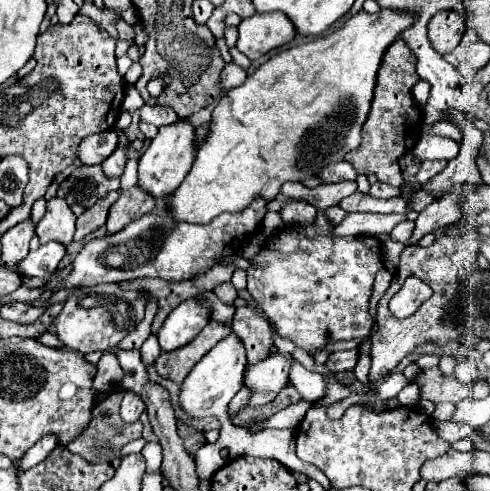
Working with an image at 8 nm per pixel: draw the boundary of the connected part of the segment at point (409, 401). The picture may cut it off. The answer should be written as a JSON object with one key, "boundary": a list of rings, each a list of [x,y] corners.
{"boundary":[[[408,383],[398,394],[397,400],[401,406],[414,406],[419,403],[420,389],[416,383]]]}

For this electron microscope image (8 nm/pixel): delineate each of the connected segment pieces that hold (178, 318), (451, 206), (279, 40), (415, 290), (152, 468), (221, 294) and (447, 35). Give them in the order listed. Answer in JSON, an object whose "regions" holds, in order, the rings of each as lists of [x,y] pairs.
{"regions":[[[[185,300],[166,318],[158,332],[158,342],[162,350],[176,350],[186,346],[206,324],[210,322],[208,308],[200,300]]],[[[450,194],[450,196],[444,196],[440,200],[434,200],[432,204],[428,204],[420,216],[416,218],[416,228],[410,236],[410,244],[418,244],[418,240],[422,240],[428,232],[434,232],[442,226],[450,226],[454,222],[460,220],[462,216],[462,206],[464,202],[464,196],[462,194]]],[[[284,12],[254,14],[240,22],[236,48],[250,60],[256,60],[266,52],[292,42],[294,36],[296,28]]],[[[410,276],[404,282],[404,288],[400,288],[390,300],[390,312],[400,320],[412,316],[424,304],[424,300],[430,298],[430,290],[432,288],[426,282],[416,276]]],[[[148,442],[141,453],[146,460],[146,472],[152,473],[160,469],[163,454],[159,442]]],[[[224,282],[224,284],[220,284],[220,286],[216,286],[214,290],[212,290],[222,302],[226,302],[226,304],[234,304],[234,300],[238,298],[238,294],[236,294],[236,288],[232,286],[232,282]]],[[[454,10],[438,12],[428,22],[428,40],[430,40],[432,48],[440,54],[452,52],[458,46],[458,42],[462,40],[464,32],[466,32],[464,18],[462,18],[462,14],[454,12]]]]}

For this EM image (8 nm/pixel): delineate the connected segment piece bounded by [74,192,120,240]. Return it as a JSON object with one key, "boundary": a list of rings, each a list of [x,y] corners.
{"boundary":[[[108,192],[108,196],[100,198],[92,208],[88,208],[88,212],[80,214],[78,216],[78,222],[76,222],[76,234],[74,234],[74,240],[82,240],[84,236],[88,236],[90,232],[98,230],[100,226],[106,224],[106,216],[108,216],[108,210],[110,206],[118,200],[118,192]]]}

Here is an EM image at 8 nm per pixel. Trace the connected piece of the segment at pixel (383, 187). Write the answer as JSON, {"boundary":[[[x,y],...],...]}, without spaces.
{"boundary":[[[376,182],[370,188],[370,196],[374,196],[374,198],[398,198],[400,196],[400,188],[394,188],[394,186]]]}

